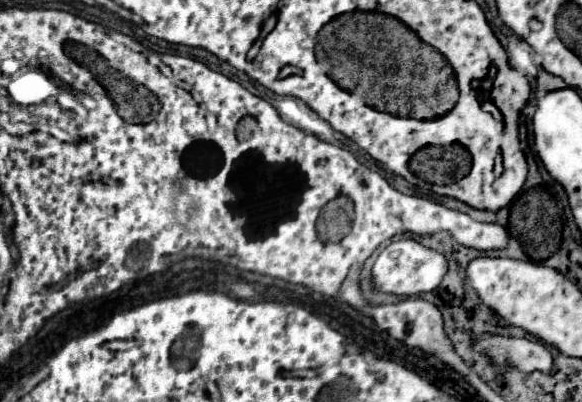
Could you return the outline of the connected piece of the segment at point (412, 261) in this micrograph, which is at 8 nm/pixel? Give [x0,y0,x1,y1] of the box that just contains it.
[371,239,447,297]

